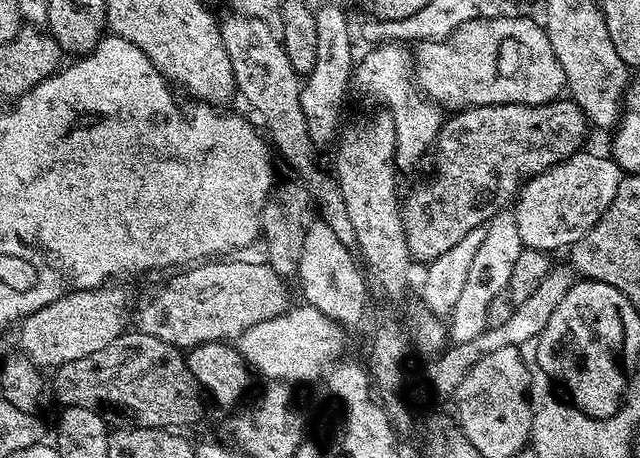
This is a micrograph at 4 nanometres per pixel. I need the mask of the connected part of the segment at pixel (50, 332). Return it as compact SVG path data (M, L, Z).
M104 284L96 290L72 290L22 319L17 326L22 357L40 368L54 368L113 344L124 333L123 325L129 322L127 290L115 285L119 284Z

